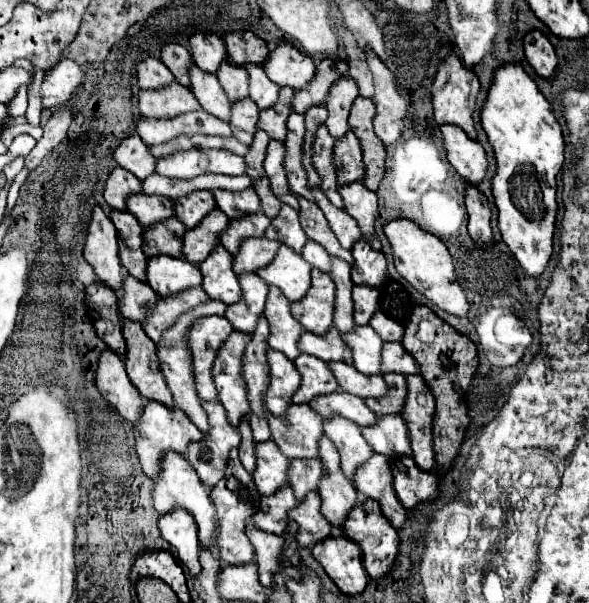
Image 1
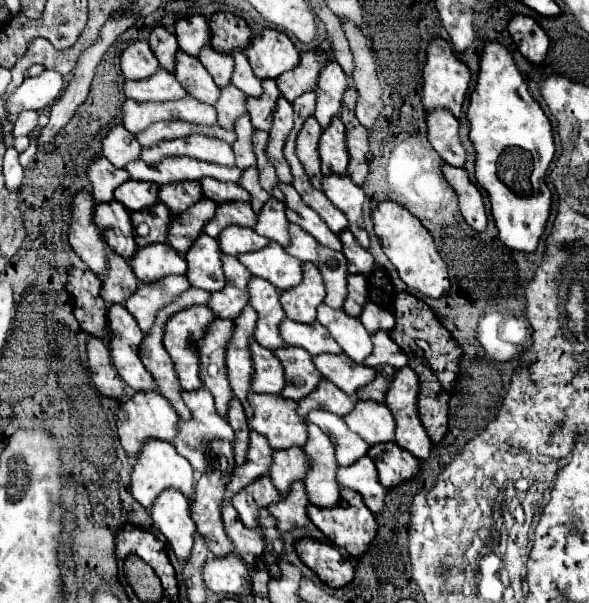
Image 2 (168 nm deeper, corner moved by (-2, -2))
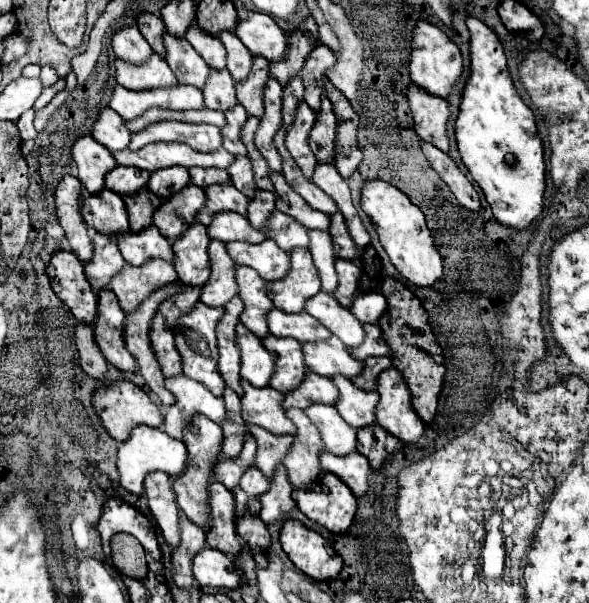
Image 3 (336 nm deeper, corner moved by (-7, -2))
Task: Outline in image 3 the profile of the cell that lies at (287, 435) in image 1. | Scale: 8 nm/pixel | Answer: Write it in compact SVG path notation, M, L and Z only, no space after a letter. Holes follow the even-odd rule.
M242 381L244 397L242 397L242 417L246 423L264 427L274 435L296 435L294 423L286 417L282 407L284 395L274 391L272 387L250 387L250 383Z

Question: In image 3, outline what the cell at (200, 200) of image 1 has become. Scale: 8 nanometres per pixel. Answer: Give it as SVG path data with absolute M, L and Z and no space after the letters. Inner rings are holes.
M168 167L168 169L154 171L154 175L150 175L150 181L148 181L148 189L164 199L168 199L170 195L176 195L188 185L190 185L190 175L188 175L188 169L184 167Z

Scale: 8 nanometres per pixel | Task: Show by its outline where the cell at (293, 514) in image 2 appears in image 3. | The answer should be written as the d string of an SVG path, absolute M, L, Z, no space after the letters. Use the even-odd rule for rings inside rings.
M280 465L276 469L276 477L270 481L270 491L260 497L260 503L262 503L260 517L264 523L270 525L274 521L280 521L286 513L296 509L292 491L294 491L294 487L290 487L288 471L286 471L286 467Z

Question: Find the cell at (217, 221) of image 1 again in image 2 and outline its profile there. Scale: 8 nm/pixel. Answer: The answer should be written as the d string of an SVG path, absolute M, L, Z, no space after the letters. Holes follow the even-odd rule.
M203 197L193 207L179 213L175 221L171 219L171 225L169 225L169 231L167 231L169 245L175 251L185 253L193 245L197 235L203 233L203 225L215 215L215 207L217 207L217 203Z

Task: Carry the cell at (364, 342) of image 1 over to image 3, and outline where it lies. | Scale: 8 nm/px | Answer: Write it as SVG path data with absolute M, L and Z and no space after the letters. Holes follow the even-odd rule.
M320 291L306 303L306 311L316 317L326 329L330 329L346 347L354 349L364 343L364 325L352 315L350 309L344 309L332 295Z

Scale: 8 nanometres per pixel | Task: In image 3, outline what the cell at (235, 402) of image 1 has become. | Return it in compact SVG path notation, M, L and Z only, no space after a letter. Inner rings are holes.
M198 301L198 305L188 315L184 315L174 329L176 347L178 347L182 363L184 363L184 375L206 385L216 397L222 397L224 389L226 389L226 383L216 365L218 363L216 327L218 327L218 321L222 319L222 315L224 315L224 307L206 307L204 303Z

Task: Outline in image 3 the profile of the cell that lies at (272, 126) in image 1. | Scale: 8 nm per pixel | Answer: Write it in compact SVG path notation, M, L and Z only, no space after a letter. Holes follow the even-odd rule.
M254 57L252 71L244 83L236 83L238 101L246 107L246 111L254 117L264 115L264 87L270 79L270 63L262 57Z

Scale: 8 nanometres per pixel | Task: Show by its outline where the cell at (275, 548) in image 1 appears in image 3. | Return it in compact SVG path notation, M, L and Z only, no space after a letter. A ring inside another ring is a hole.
M218 481L210 485L210 507L212 507L212 517L214 517L214 527L206 535L206 541L222 553L240 555L242 541L240 541L238 529L234 527L234 519L236 519L234 497Z

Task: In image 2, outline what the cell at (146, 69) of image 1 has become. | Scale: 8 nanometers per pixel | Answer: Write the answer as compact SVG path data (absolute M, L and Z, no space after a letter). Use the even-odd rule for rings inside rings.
M133 41L121 53L121 73L125 79L145 79L159 69L157 57L153 55L147 41Z

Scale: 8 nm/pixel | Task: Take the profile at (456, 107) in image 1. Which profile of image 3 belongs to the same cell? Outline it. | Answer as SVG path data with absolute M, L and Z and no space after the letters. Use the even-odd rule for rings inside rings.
M418 21L416 29L414 29L414 47L412 47L412 57L410 57L408 67L410 67L410 77L418 87L422 87L430 95L438 95L442 99L448 99L452 87L458 83L458 79L462 77L462 71L464 71L460 49L446 37L444 31L440 31L438 27L434 27L426 21Z

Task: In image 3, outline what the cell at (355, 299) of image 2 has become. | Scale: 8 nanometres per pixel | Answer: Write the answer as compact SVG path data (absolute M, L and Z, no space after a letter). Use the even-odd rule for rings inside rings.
M336 259L336 271L338 271L338 287L334 291L334 297L338 299L338 303L342 307L350 307L354 297L356 297L356 289L358 289L358 281L360 281L360 269L344 259Z

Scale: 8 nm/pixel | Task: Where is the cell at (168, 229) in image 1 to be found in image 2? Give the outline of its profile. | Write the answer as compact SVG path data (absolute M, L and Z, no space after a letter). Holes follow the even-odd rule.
M159 201L153 203L153 207L147 207L145 211L131 211L131 223L133 227L137 227L139 223L147 223L149 225L149 233L147 235L135 235L135 243L139 247L145 247L149 243L165 243L167 241L167 229L169 229L169 209Z

